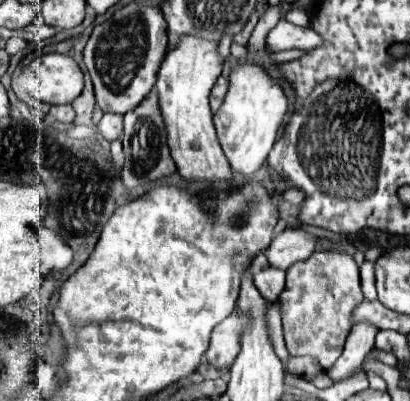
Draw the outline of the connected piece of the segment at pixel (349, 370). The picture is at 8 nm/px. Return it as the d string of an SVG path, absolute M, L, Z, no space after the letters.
M369 322L355 324L355 328L351 328L351 332L347 336L343 354L339 356L335 368L331 368L331 372L327 372L327 376L333 382L339 382L339 380L345 380L349 374L353 374L363 364L365 356L373 350L377 332L379 330Z

